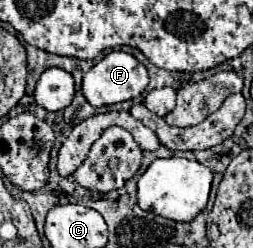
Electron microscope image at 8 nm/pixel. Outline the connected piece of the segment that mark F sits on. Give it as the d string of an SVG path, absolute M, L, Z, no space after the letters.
M112 51L108 55L102 57L102 61L98 61L86 75L82 81L82 91L84 97L88 99L90 105L94 107L106 107L106 105L114 105L120 101L128 101L134 99L138 95L142 95L142 91L148 85L148 71L142 63L138 63L138 59L126 51Z

